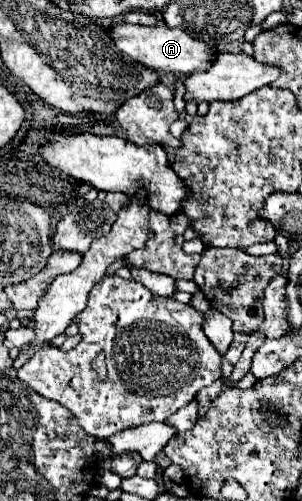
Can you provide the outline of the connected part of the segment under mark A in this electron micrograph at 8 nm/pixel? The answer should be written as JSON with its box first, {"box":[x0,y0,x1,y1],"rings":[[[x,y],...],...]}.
{"box":[110,23,216,75],"rings":[[[118,23],[114,31],[110,31],[110,37],[114,39],[116,47],[134,57],[136,61],[142,61],[142,65],[156,69],[158,73],[174,73],[174,75],[190,75],[198,71],[210,69],[210,65],[216,59],[216,49],[212,49],[208,43],[198,41],[190,37],[180,27],[168,27],[168,25],[156,25],[156,27],[140,27],[140,25],[126,25]]]}

